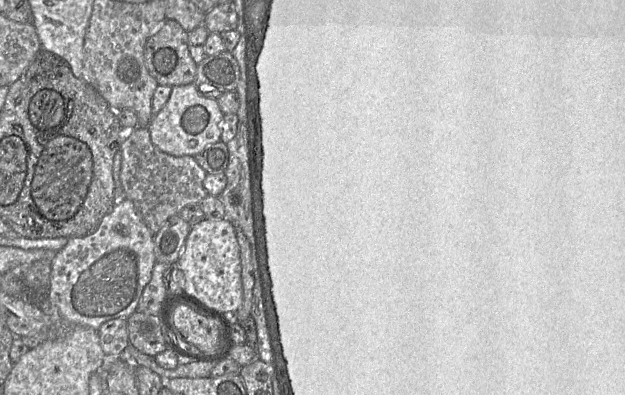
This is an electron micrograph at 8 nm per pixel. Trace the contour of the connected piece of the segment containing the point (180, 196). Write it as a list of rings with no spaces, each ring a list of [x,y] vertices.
[[[137,126],[122,142],[120,180],[123,196],[131,200],[144,223],[155,235],[172,216],[187,205],[200,204],[208,195],[203,181],[207,173],[193,156],[172,156],[159,150],[151,141],[148,127]]]

